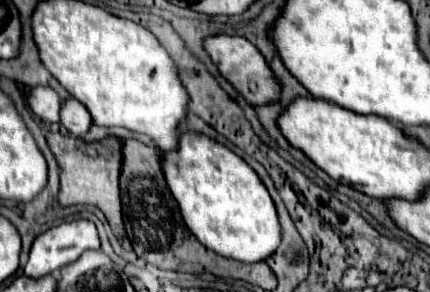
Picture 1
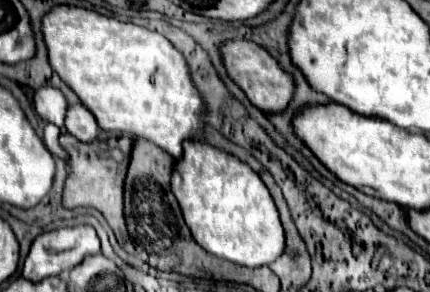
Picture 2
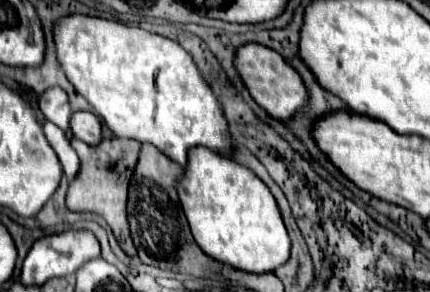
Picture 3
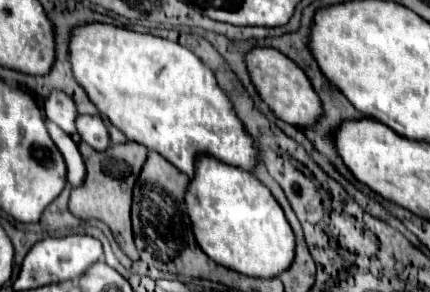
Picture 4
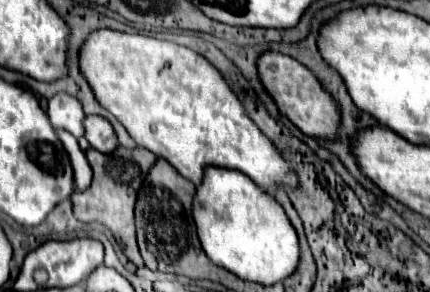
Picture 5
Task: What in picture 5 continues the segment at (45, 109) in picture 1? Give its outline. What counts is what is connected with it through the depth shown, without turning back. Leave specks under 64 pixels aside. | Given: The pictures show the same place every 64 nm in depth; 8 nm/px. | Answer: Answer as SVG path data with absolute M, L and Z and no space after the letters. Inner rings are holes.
M58 92L48 100L46 114L54 128L62 128L70 132L74 138L84 136L84 110L80 108L80 102L74 96L68 96L64 92Z

